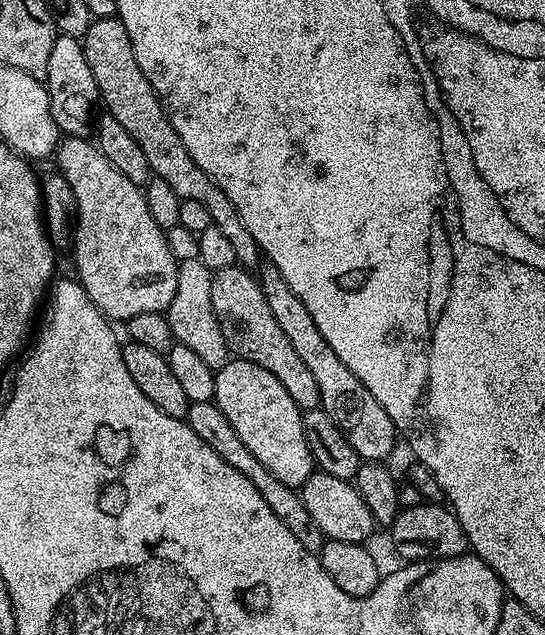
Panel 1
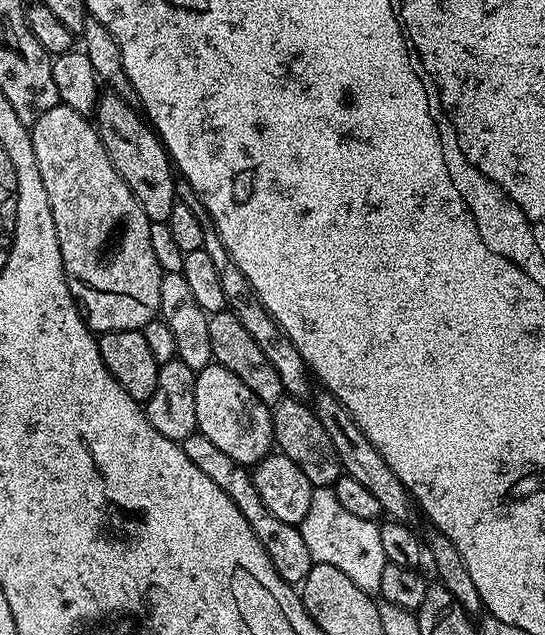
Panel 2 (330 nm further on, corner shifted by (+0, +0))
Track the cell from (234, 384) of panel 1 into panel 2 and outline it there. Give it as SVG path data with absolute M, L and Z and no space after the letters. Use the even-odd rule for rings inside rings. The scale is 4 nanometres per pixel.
M218 363L207 364L196 374L194 414L198 431L210 438L218 450L230 454L234 462L254 466L273 451L271 407L263 404L242 378Z

